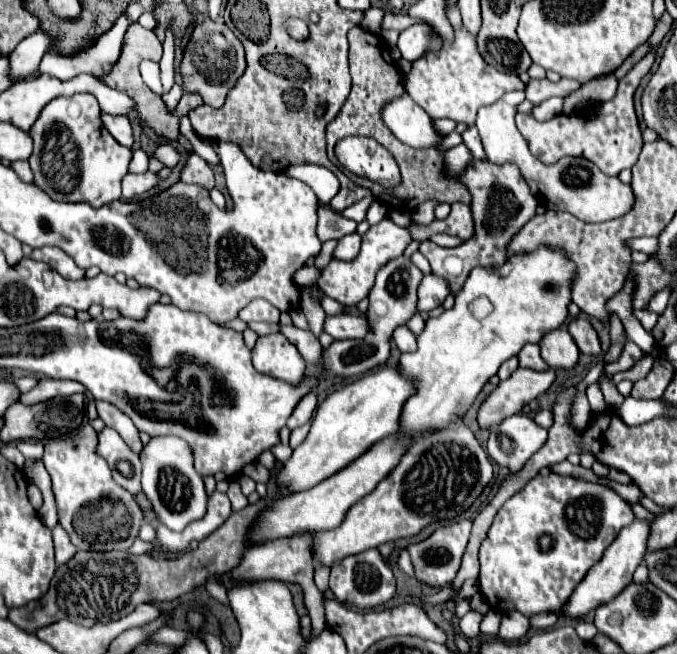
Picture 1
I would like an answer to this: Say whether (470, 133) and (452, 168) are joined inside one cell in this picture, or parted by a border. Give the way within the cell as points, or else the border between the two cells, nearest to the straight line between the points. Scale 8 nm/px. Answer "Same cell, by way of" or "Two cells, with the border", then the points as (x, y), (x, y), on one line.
Two cells, with the border (463, 143), (465, 143), (467, 145), (467, 148), (471, 150), (471, 154), (473, 154), (474, 159)

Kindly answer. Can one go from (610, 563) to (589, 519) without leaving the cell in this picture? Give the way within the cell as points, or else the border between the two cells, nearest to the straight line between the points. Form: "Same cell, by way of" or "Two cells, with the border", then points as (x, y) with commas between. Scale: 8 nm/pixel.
Two cells, with the border (586, 576), (587, 572), (601, 560), (605, 550), (611, 546), (615, 538), (618, 538), (619, 532), (622, 532), (624, 528)

